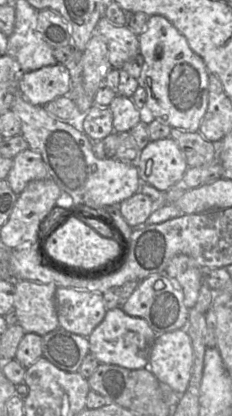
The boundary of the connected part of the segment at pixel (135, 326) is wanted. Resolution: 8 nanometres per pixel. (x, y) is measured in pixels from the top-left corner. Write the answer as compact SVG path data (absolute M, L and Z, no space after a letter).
M121 307L107 310L103 320L88 336L90 353L100 364L119 365L128 369L148 367L156 333L146 320L130 316Z

